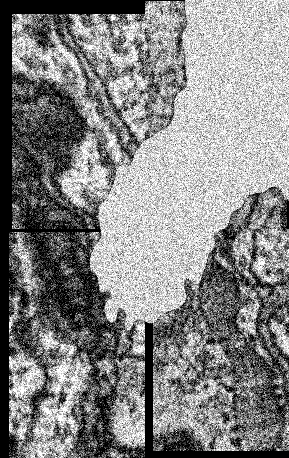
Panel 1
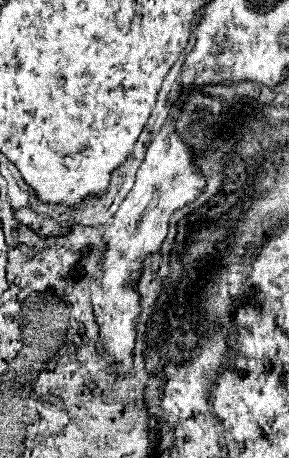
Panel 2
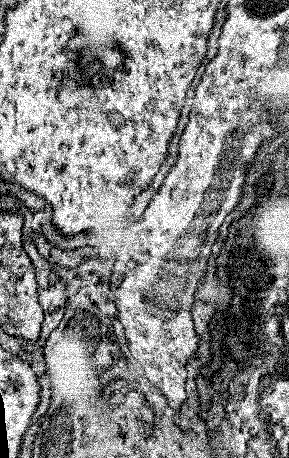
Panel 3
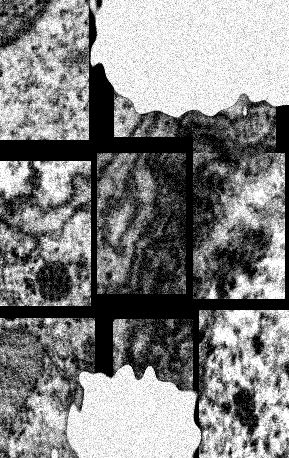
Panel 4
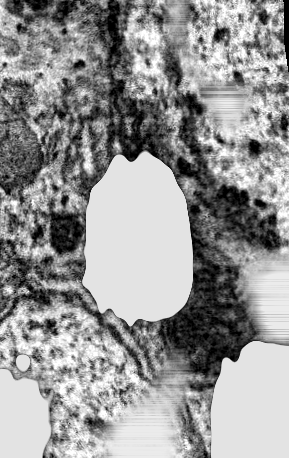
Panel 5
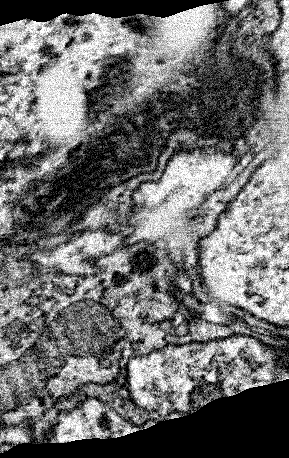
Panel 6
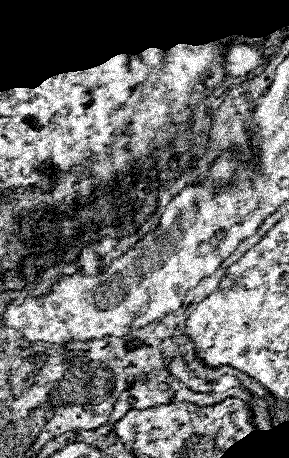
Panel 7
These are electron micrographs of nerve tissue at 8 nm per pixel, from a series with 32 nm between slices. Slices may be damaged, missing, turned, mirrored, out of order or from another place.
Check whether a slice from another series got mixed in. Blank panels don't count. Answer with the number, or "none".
none

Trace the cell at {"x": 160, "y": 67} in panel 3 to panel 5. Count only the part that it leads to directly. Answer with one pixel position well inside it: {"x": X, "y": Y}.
{"x": 71, "y": 390}

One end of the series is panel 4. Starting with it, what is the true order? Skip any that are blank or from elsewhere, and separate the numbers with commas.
4, 5, 6, 2, 1, 7, 3

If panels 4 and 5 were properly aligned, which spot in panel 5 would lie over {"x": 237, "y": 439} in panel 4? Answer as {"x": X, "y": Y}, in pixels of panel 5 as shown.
{"x": 220, "y": 63}

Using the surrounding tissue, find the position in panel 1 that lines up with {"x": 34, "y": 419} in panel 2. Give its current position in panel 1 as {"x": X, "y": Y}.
{"x": 225, "y": 388}

